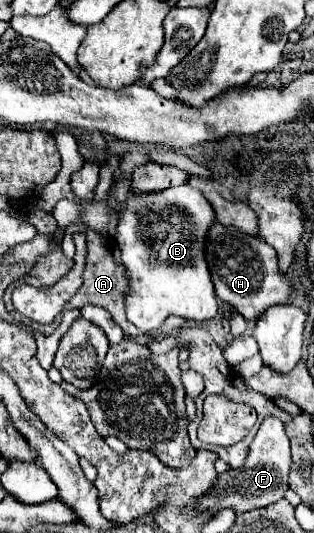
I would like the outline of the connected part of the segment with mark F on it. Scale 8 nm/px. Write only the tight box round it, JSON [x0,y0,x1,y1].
[191,418,291,516]

